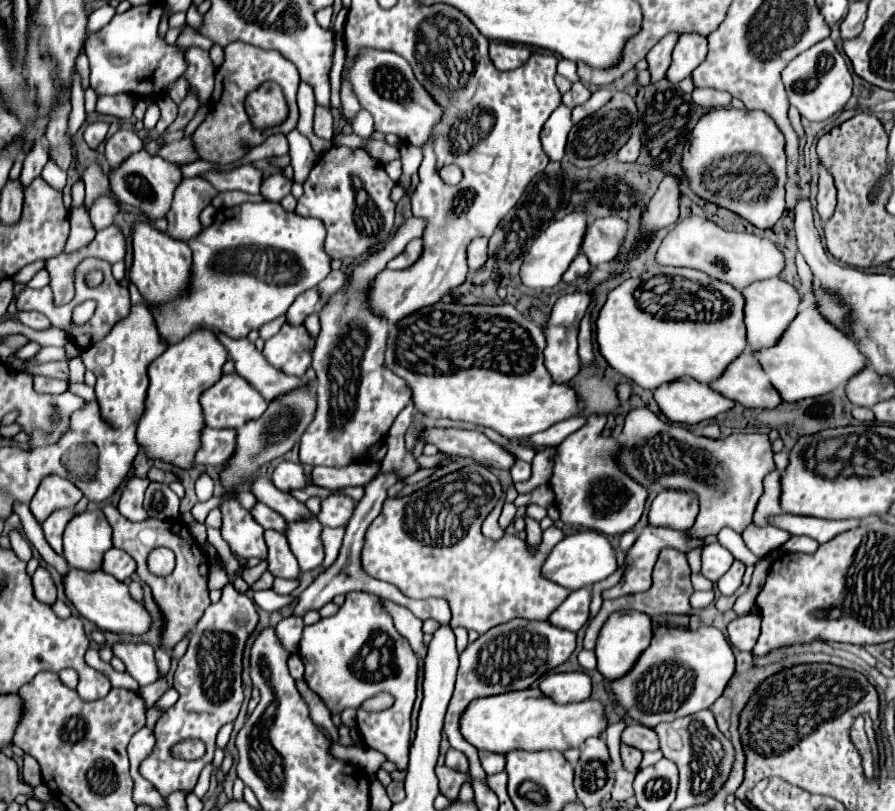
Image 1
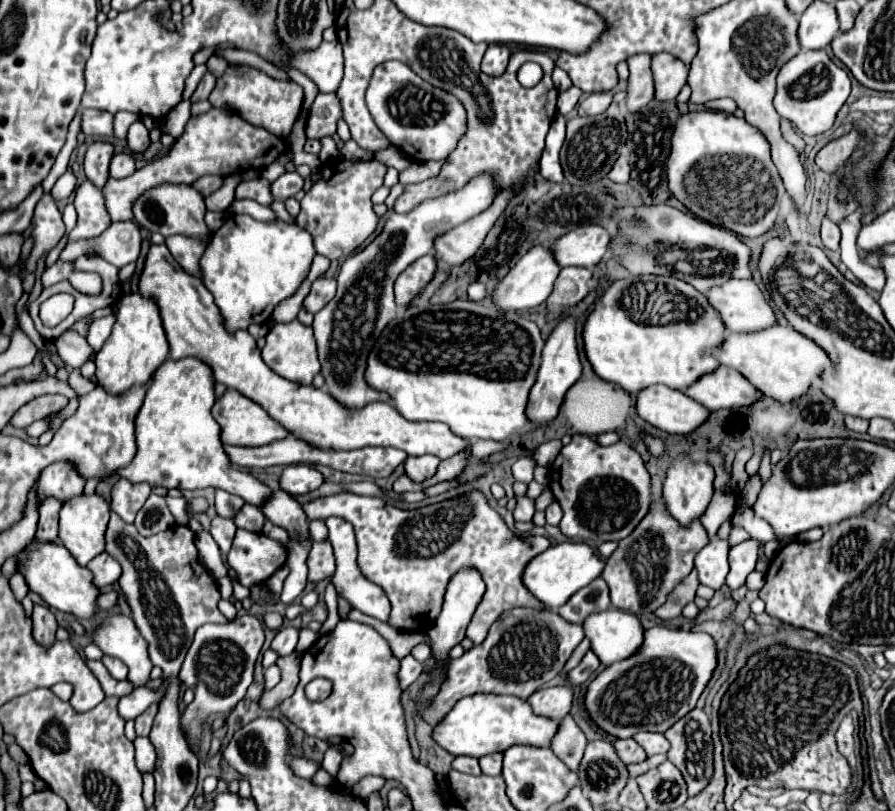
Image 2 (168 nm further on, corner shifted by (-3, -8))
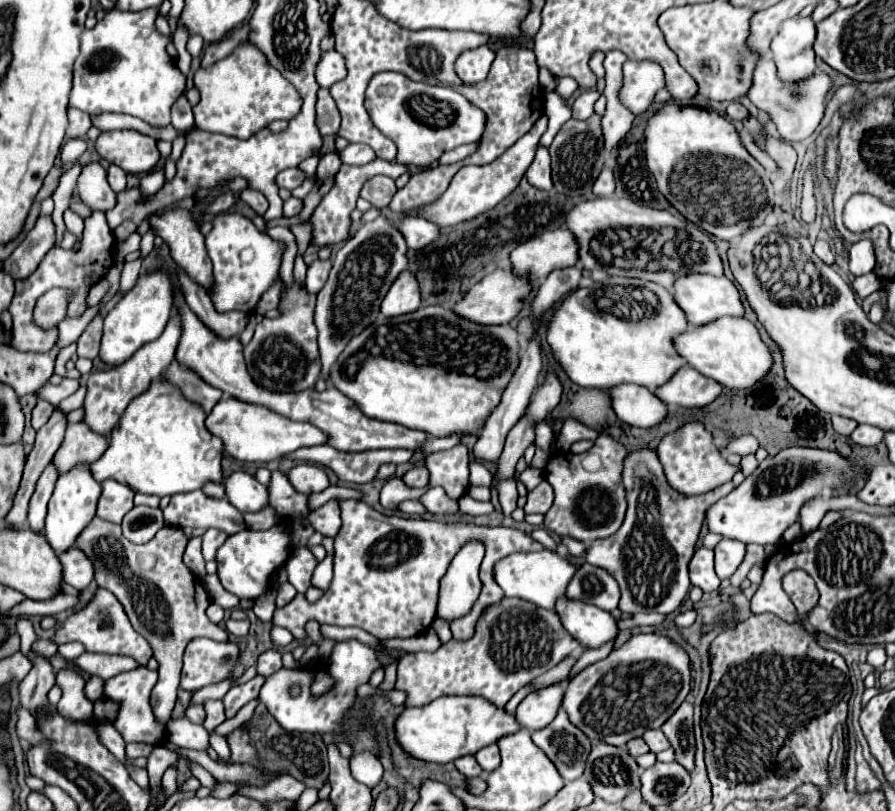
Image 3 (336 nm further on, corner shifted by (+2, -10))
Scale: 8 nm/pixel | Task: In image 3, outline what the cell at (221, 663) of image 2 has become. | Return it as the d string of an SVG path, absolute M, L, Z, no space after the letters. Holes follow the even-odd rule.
M201 636L193 638L183 654L181 688L193 692L197 688L229 680L233 678L239 662L241 648L235 642L215 642Z

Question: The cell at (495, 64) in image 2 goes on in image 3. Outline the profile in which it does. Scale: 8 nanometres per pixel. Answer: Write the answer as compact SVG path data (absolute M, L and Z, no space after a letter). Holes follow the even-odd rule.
M485 44L475 50L467 50L467 54L461 54L461 58L455 62L455 70L465 84L477 84L487 78L493 60L495 52Z

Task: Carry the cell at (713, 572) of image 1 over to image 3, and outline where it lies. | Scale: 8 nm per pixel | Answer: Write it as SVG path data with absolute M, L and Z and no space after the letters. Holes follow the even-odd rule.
M705 546L695 550L693 560L689 564L689 578L691 578L691 584L701 588L703 592L719 590L721 580L717 578L715 568L713 568L713 550Z

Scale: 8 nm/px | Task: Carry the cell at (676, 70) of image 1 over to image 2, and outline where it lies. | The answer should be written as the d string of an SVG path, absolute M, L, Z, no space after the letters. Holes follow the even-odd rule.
M668 52L652 54L652 72L654 72L654 100L674 100L680 88L688 80L690 66L684 66L678 58Z

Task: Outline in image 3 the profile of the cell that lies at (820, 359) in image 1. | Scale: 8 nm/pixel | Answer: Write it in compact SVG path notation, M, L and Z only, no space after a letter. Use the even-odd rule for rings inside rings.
M719 318L719 322L711 322L709 326L691 328L677 336L677 350L689 366L715 378L725 388L753 388L773 368L771 348L761 340L759 328L745 318Z

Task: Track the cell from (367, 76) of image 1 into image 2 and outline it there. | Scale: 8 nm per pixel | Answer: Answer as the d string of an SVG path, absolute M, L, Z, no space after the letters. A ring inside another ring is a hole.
M398 60L376 66L366 90L366 104L384 136L414 162L444 160L466 134L466 112L462 102L454 94L434 88Z

